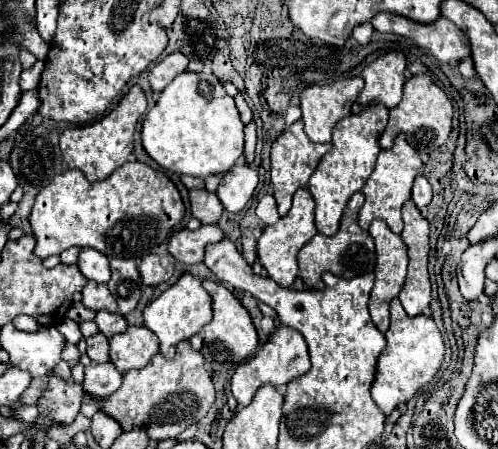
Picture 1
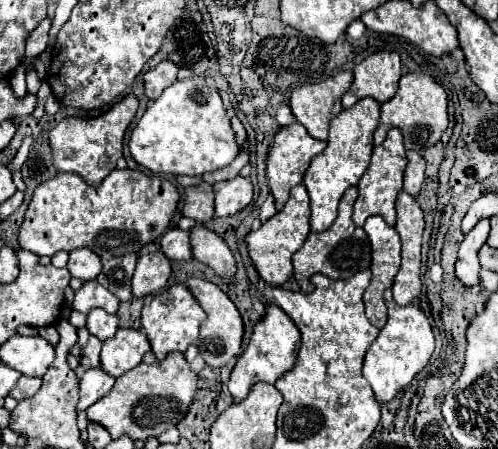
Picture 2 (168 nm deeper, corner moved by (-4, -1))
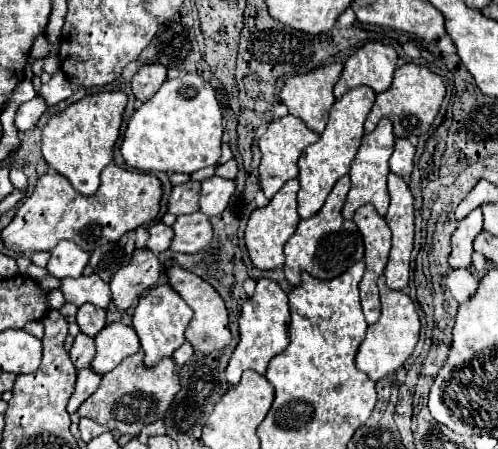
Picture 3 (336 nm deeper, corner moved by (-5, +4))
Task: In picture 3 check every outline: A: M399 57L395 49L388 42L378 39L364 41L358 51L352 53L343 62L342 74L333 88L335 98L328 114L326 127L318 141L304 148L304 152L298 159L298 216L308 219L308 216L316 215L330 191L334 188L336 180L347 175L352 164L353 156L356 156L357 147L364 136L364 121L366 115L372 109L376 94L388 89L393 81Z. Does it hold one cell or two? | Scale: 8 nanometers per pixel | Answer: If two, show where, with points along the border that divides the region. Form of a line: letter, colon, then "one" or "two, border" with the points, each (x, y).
A: two, border (376, 93), (369, 86), (359, 84), (346, 90), (335, 99)

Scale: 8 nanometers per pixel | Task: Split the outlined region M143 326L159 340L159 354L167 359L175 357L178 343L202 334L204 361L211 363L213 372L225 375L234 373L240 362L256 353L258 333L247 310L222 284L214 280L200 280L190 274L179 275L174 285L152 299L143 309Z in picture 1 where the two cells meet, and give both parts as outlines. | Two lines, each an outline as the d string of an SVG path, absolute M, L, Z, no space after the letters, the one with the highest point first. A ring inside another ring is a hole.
M190 274L179 275L174 285L152 299L143 309L143 326L153 332L159 340L159 354L167 359L175 357L178 343L189 340L193 335L202 332L203 326L213 316L212 299L203 288L202 280Z
M202 280L202 286L205 288L212 299L213 316L211 321L203 326L202 329L202 349L204 361L211 363L213 372L225 375L234 373L240 362L245 361L256 353L259 346L258 333L253 325L247 310L244 309L241 302L222 284L214 280Z

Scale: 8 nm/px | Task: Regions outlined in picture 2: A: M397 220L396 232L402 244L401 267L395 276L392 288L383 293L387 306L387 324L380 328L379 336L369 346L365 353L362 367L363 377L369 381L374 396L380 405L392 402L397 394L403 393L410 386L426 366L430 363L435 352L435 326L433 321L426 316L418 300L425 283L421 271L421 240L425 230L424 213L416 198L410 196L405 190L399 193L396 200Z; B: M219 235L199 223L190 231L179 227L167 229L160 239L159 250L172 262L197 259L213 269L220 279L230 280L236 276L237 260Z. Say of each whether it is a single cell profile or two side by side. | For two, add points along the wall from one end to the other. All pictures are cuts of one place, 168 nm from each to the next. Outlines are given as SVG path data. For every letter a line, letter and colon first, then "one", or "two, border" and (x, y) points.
A: two, border (390, 288), (392, 297), (398, 305), (417, 303)
B: two, border (190, 230), (190, 244), (193, 258)

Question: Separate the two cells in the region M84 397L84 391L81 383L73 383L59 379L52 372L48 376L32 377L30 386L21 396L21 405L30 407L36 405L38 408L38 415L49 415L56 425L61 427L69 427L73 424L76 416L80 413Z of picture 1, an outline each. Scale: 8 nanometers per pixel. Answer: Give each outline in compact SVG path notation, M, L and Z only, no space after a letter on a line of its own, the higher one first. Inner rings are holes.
M51 372L48 375L47 388L36 403L38 415L49 415L55 426L67 428L80 413L83 397L81 383L59 379Z
M48 376L32 377L30 386L21 396L21 405L24 407L30 407L36 405L37 400L43 394L43 390L46 390L48 382Z

